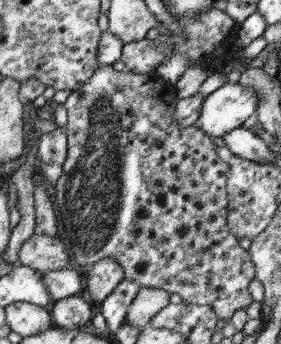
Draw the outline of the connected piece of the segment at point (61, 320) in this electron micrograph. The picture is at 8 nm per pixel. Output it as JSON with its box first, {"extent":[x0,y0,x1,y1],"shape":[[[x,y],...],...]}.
{"extent":[49,294,94,328],"shape":[[[83,294],[64,297],[54,301],[49,308],[52,322],[59,328],[80,328],[93,319],[94,304]]]}

